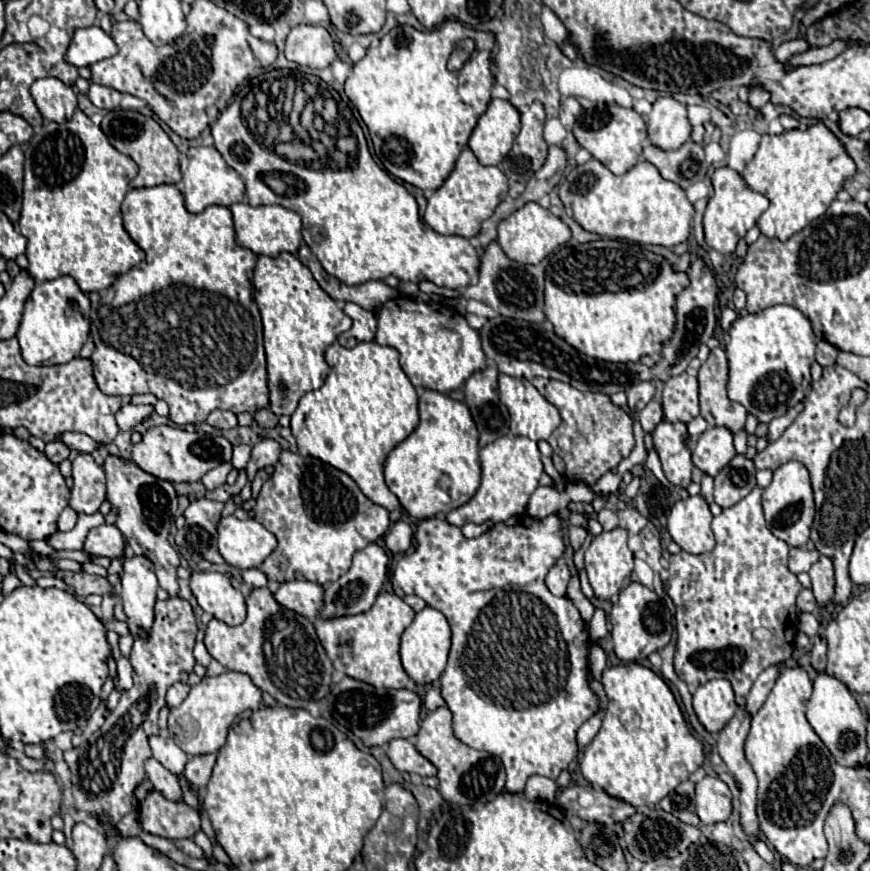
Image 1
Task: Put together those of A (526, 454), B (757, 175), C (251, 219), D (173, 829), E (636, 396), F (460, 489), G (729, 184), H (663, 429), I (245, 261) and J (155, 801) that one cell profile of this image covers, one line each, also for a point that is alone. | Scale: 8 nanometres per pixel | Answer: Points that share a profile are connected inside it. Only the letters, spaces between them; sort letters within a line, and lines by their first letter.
A
B
C
D J
E
F
G
H
I

